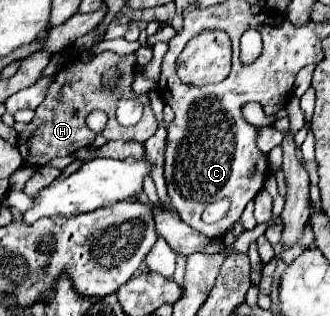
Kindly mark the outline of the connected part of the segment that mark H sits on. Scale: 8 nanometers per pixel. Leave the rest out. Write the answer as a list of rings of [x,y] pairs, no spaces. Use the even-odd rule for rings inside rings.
[[[102,51],[98,55],[94,55],[90,61],[84,61],[80,57],[80,53],[76,53],[70,61],[66,61],[58,73],[54,75],[54,81],[48,85],[46,89],[46,97],[44,101],[36,107],[36,113],[34,113],[34,119],[26,125],[26,129],[18,135],[18,143],[16,147],[20,149],[20,155],[24,157],[26,163],[30,165],[46,165],[48,161],[52,161],[54,157],[66,157],[66,155],[72,155],[74,151],[82,149],[82,147],[88,147],[94,143],[96,139],[96,133],[92,133],[84,119],[90,111],[94,109],[100,109],[100,111],[106,111],[110,121],[106,125],[106,129],[102,131],[102,135],[106,139],[134,139],[134,141],[146,141],[150,135],[154,135],[154,131],[158,129],[158,121],[152,113],[152,107],[148,103],[148,97],[146,95],[136,95],[132,91],[132,83],[134,83],[134,75],[136,75],[136,69],[138,69],[138,63],[136,63],[136,55],[130,53],[130,55],[118,55],[118,53],[112,53],[112,51]],[[110,67],[118,67],[122,71],[122,81],[120,81],[120,87],[118,87],[118,93],[100,93],[100,77],[110,69]],[[118,97],[134,97],[138,99],[142,105],[144,105],[144,115],[142,119],[132,125],[132,127],[124,127],[116,121],[116,101]]]

